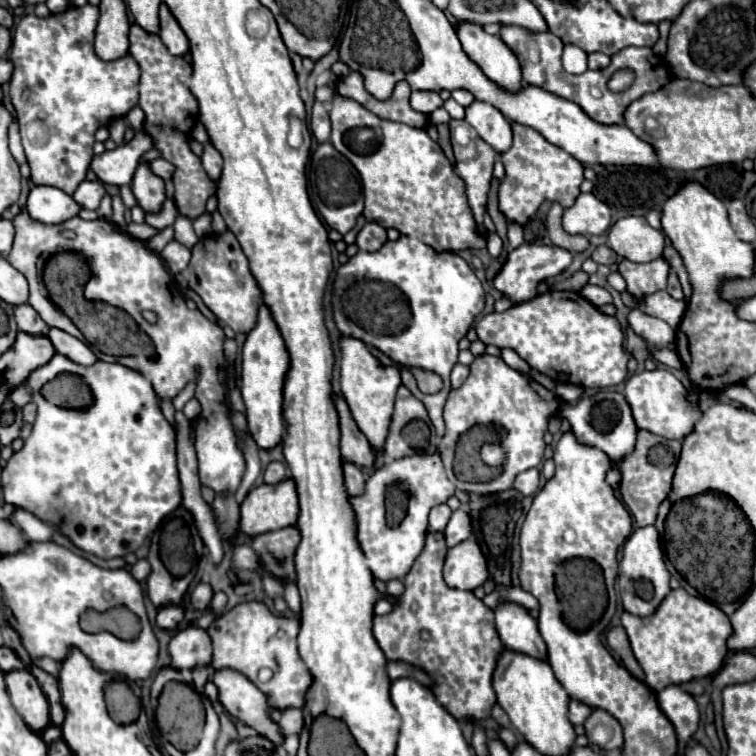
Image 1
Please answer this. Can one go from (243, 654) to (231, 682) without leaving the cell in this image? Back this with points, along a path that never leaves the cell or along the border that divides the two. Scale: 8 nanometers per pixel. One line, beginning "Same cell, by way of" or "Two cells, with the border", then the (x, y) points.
Two cells, with the border (211, 671), (229, 668), (243, 673), (245, 677), (248, 677), (248, 680), (251, 680), (267, 696), (267, 705), (272, 712)

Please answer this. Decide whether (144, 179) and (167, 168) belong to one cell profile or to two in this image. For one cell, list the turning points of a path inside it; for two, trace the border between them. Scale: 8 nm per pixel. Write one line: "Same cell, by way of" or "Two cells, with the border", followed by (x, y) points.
Two cells, with the border (150, 163), (152, 172), (155, 173), (155, 175), (161, 177), (161, 179), (164, 179), (164, 181)

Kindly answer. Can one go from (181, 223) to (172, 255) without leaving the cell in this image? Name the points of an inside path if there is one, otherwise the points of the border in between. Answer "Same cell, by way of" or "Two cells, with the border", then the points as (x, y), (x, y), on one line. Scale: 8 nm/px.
Two cells, with the border (174, 238), (177, 241), (179, 241), (179, 243), (182, 243), (183, 245), (185, 245), (185, 247), (188, 247), (191, 250)

